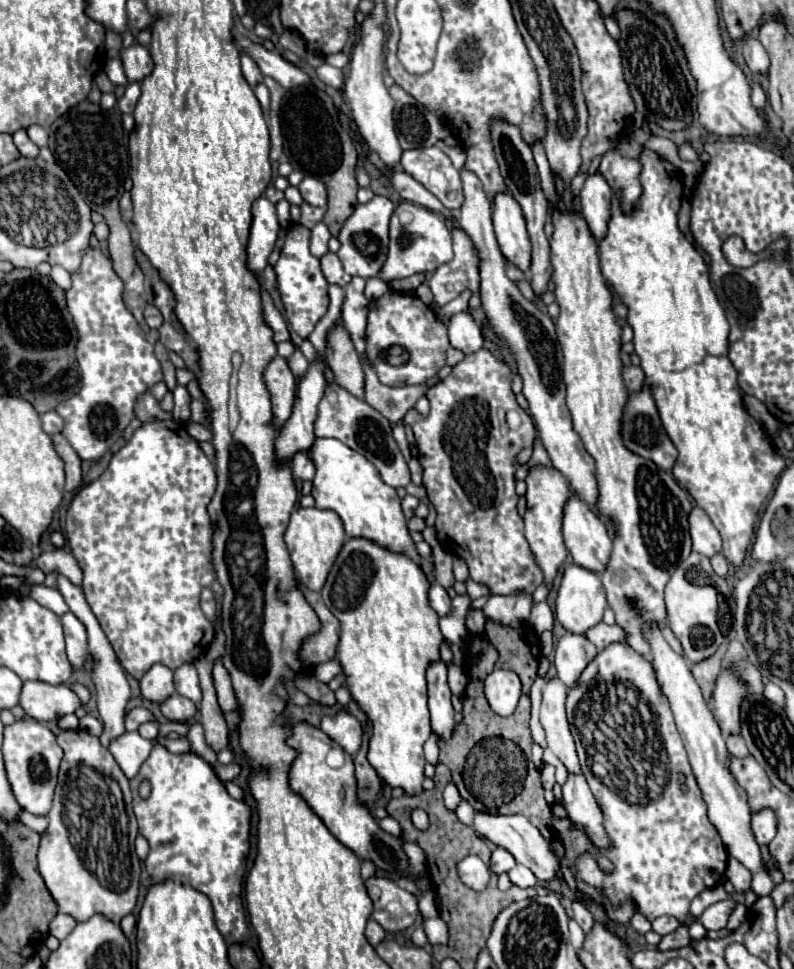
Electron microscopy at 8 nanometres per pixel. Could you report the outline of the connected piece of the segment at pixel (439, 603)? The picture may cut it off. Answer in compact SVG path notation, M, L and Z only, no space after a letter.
M316 439L314 445L310 447L308 455L314 461L316 471L318 471L314 475L314 487L312 487L316 507L330 509L330 511L338 513L344 521L348 537L370 539L384 549L408 555L412 561L416 561L422 567L424 575L428 577L428 583L430 583L428 599L430 599L432 609L438 615L448 615L450 613L450 597L448 597L446 589L440 587L440 583L434 579L434 571L432 571L430 561L418 555L416 545L408 533L406 517L402 513L400 497L396 495L396 489L388 487L380 479L380 473L376 471L376 467L368 459L364 459L364 455L352 451L350 447L346 447L338 439Z

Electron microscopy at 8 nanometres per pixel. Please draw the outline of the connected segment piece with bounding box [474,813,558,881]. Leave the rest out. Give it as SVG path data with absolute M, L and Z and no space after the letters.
M476 813L474 817L474 829L480 837L492 841L498 847L504 847L508 853L514 855L516 863L526 865L538 881L550 881L556 877L558 873L558 857L554 853L554 849L550 847L550 843L542 837L542 833L524 817L524 815L502 815L502 817L494 817L488 813Z

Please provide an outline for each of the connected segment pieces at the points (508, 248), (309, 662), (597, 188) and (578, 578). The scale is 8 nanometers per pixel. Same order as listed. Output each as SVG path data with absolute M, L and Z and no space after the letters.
M500 193L492 203L494 231L504 259L528 273L530 267L530 239L526 233L526 221L518 201L510 193Z
M300 585L300 589L304 591L308 603L314 607L314 611L318 613L318 617L322 621L322 629L316 635L308 637L304 641L304 645L302 645L302 649L300 649L300 657L304 661L304 667L306 669L312 669L314 665L324 663L324 661L330 661L336 655L336 645L338 645L338 639L340 639L340 623L328 611L328 607L324 605L320 593L308 591L302 585Z
M596 173L588 175L580 193L580 213L588 223L590 233L596 241L608 233L608 219L612 209L612 189L606 179Z
M570 565L562 575L556 597L556 619L562 623L562 627L570 633L584 635L588 629L592 629L596 623L602 621L604 609L606 609L606 595L600 577L588 569Z

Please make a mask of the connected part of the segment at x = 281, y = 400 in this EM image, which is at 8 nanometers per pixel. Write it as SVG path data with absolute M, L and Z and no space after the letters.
M274 357L264 371L264 381L272 395L274 423L284 425L292 415L292 407L296 399L296 379L288 367L288 359Z

